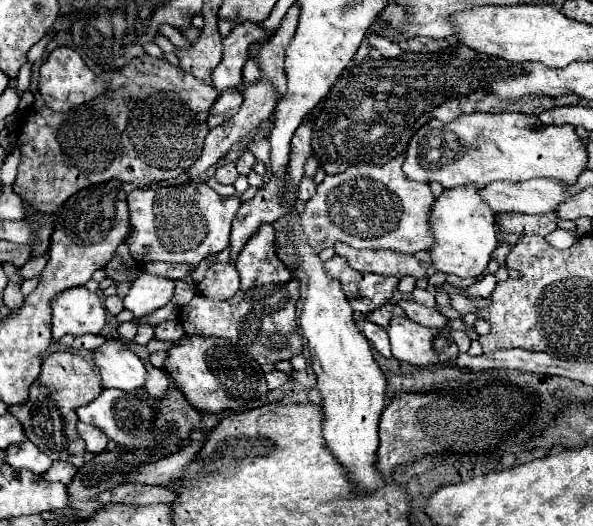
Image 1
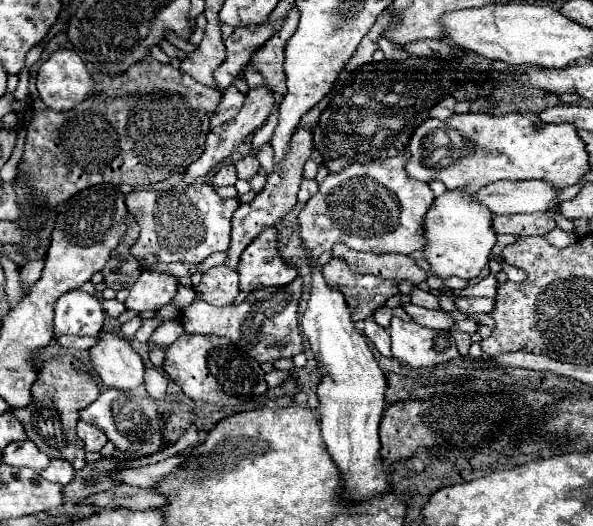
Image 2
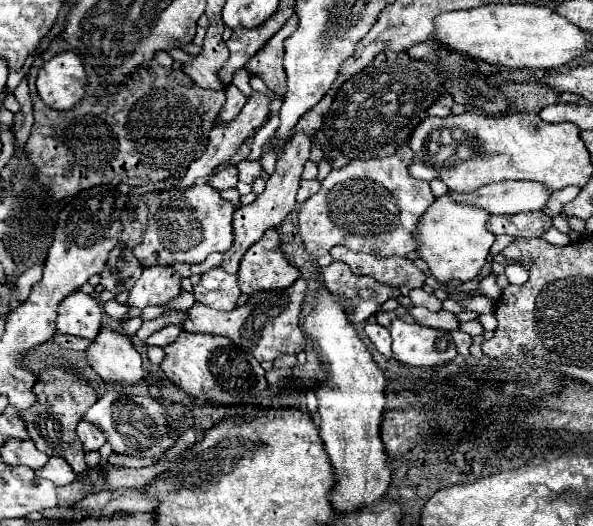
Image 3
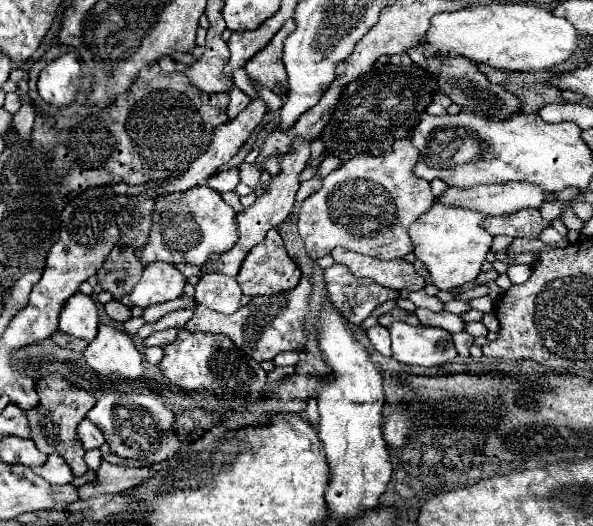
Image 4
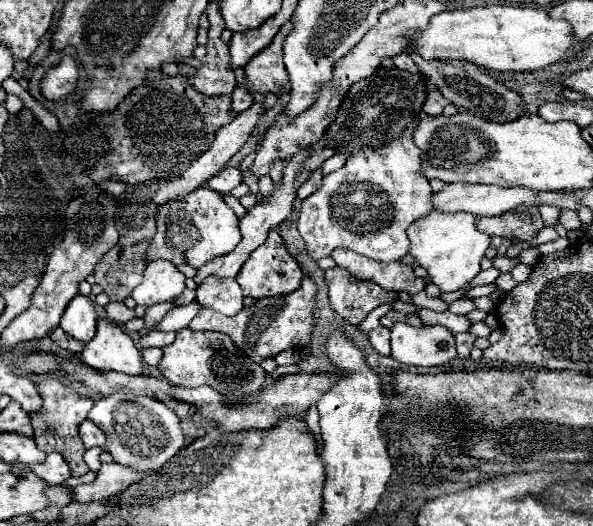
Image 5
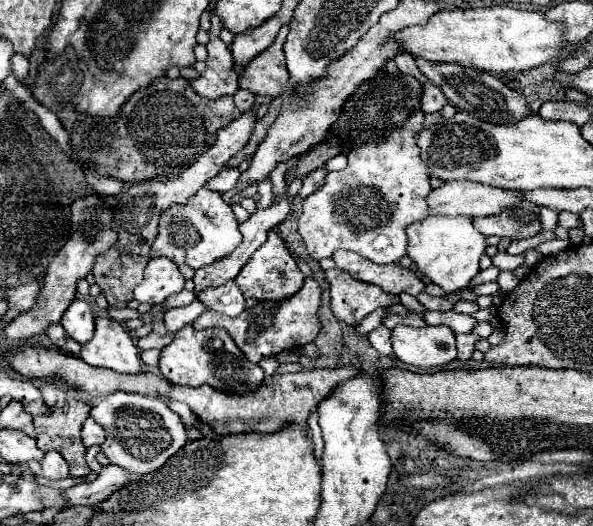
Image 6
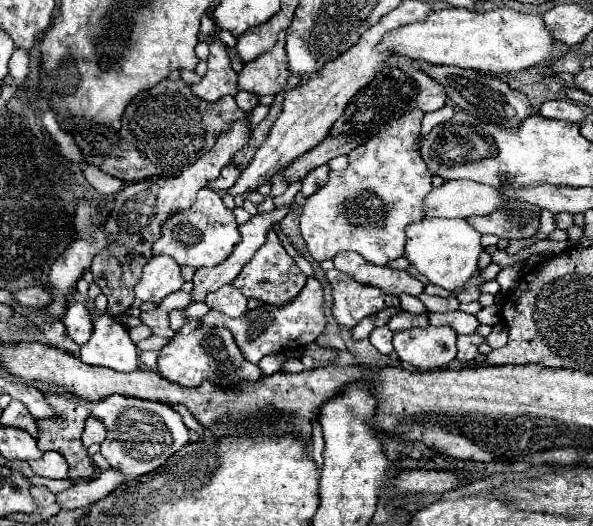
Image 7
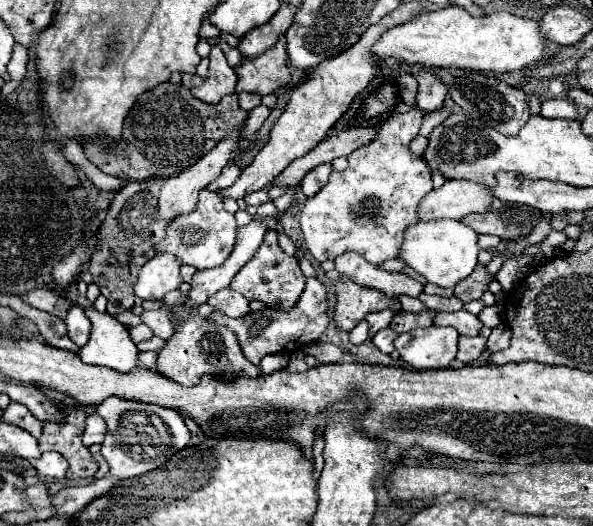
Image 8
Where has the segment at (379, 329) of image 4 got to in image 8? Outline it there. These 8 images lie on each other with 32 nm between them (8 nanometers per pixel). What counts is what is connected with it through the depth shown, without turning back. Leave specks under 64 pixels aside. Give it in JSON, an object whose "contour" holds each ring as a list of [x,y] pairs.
{"contour":[[[384,328],[384,330],[380,330],[380,332],[376,332],[374,336],[372,336],[372,344],[380,350],[380,352],[384,352],[384,354],[392,354],[394,352],[394,338],[396,338],[398,334],[396,332],[392,332],[390,328]]]}

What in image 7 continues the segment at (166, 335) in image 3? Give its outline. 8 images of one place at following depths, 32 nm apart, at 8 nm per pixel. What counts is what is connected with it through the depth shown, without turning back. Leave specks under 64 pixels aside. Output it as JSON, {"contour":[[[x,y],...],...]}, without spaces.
{"contour":[[[152,334],[150,338],[140,340],[136,346],[138,346],[140,350],[162,350],[168,342],[170,342],[168,338],[160,338],[160,336],[154,336],[154,334]]]}

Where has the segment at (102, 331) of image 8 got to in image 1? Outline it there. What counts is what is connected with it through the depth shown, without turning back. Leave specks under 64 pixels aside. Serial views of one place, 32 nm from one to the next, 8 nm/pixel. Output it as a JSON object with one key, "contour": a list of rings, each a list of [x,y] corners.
{"contour":[[[106,340],[104,346],[94,350],[94,362],[100,368],[102,388],[130,392],[146,382],[148,372],[144,364],[122,340]]]}

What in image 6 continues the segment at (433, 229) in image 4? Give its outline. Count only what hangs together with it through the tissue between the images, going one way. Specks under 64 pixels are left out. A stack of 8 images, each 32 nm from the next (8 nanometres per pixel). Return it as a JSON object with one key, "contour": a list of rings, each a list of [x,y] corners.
{"contour":[[[428,216],[406,228],[408,256],[434,284],[444,292],[456,292],[468,286],[468,282],[480,272],[480,256],[486,250],[486,236],[472,226],[470,216]]]}

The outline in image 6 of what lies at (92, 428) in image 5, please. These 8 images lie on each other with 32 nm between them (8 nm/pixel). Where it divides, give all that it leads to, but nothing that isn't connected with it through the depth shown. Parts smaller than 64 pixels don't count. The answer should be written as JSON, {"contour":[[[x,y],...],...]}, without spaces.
{"contour":[[[88,418],[82,424],[82,442],[86,448],[94,446],[94,444],[104,444],[104,430],[100,428],[100,424],[96,424],[92,418]]]}

